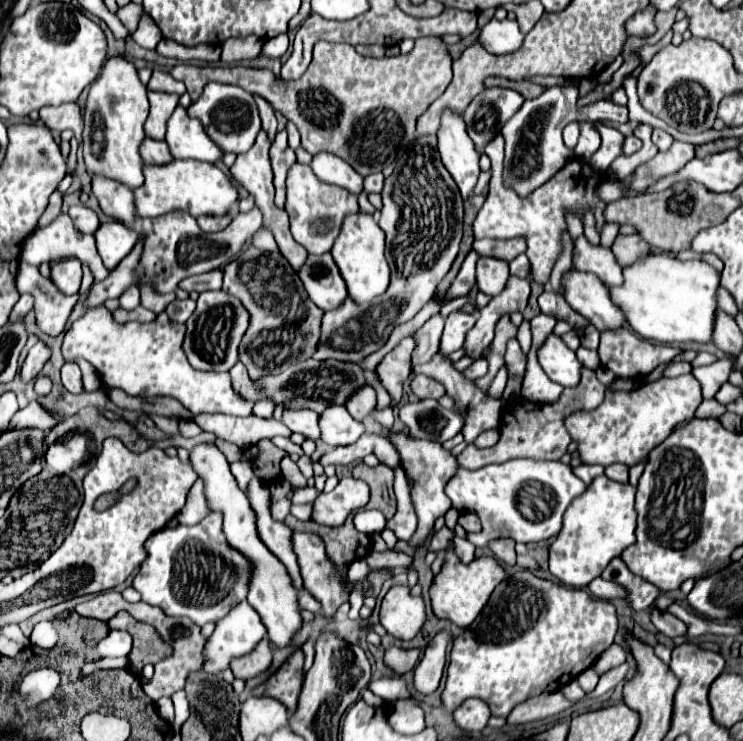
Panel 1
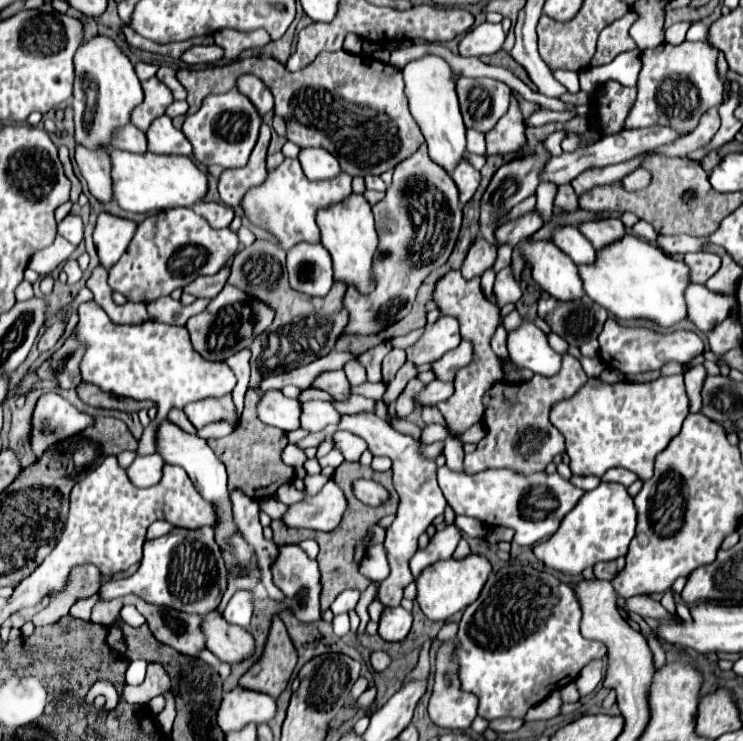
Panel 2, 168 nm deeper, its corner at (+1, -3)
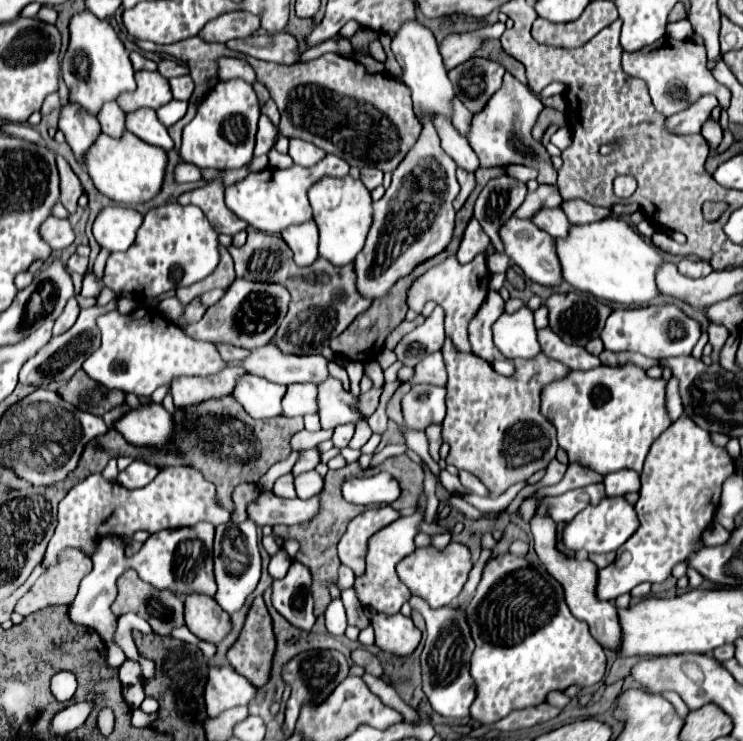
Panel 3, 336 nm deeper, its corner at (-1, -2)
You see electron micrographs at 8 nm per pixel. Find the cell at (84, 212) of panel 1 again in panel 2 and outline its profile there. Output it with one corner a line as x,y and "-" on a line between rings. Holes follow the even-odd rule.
66,215
60,223
58,223
58,235
62,235
66,241
70,241
72,245
78,245
84,239
84,225
82,219
78,215

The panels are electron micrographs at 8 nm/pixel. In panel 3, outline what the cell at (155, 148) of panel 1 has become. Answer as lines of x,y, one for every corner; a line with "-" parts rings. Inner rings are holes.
116,102
106,104
104,112
100,112
98,120
102,126
102,132
112,136
112,138
120,138
126,132
126,112
122,112
122,108
118,108

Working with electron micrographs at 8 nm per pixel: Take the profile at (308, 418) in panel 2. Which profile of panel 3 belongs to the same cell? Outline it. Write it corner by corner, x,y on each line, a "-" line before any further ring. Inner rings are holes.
290,384
288,396
284,396
284,416
306,416
318,414
318,388
314,384

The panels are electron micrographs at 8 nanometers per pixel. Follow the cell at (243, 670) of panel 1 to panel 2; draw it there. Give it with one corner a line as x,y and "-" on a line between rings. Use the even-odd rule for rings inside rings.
216,609
202,615
206,647
226,663
238,663
254,651
252,635
240,625
230,625

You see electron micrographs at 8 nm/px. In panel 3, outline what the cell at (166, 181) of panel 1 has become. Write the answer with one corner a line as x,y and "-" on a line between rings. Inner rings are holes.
124,132
120,140
100,134
96,144
86,156
86,170
94,180
94,186
114,202
120,204
142,204
156,198
164,184
164,170
168,164
168,154
164,148
150,146
130,132

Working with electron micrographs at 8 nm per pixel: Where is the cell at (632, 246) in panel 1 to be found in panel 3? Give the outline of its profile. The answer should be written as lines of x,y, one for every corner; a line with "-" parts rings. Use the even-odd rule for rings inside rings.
572,200
572,202
562,202
562,210
568,216
570,224
592,224
596,220
608,218
612,212
610,208
598,208
582,200

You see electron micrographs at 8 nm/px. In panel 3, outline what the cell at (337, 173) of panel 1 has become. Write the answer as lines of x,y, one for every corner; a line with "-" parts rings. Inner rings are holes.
296,138
296,140
290,140
290,150
288,150
288,154
292,156
292,160
294,160
298,166
304,166
304,168
310,168
310,166
318,164
318,162
326,156
324,150
312,146
312,144
304,142
304,140
298,140
298,138

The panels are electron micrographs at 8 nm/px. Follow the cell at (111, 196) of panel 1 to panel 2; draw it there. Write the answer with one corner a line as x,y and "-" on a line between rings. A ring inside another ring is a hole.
76,145
74,159
76,159
76,165
82,177
88,183
90,193
102,203
110,201
112,199
112,179
110,179
108,149
86,149
82,145

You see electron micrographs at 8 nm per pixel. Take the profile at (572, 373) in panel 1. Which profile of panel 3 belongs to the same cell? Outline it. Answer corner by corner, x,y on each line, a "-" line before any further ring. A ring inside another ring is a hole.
520,308
514,314
502,314
494,326
494,344
508,360
534,360
542,348
538,342
534,316
530,308

